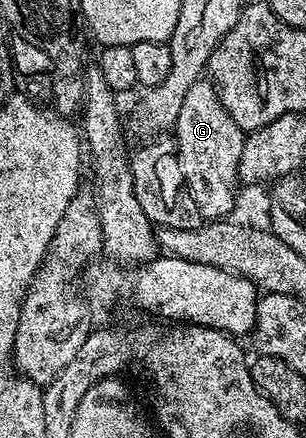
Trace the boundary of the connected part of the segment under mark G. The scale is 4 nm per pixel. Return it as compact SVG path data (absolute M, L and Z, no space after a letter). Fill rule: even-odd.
M200 78L193 86L189 86L189 94L185 94L185 102L181 102L181 114L177 114L173 135L175 150L178 153L179 175L185 185L185 196L195 204L195 211L207 222L230 217L231 211L234 210L239 163L245 147L245 133L233 122L233 118L229 118L210 79Z

